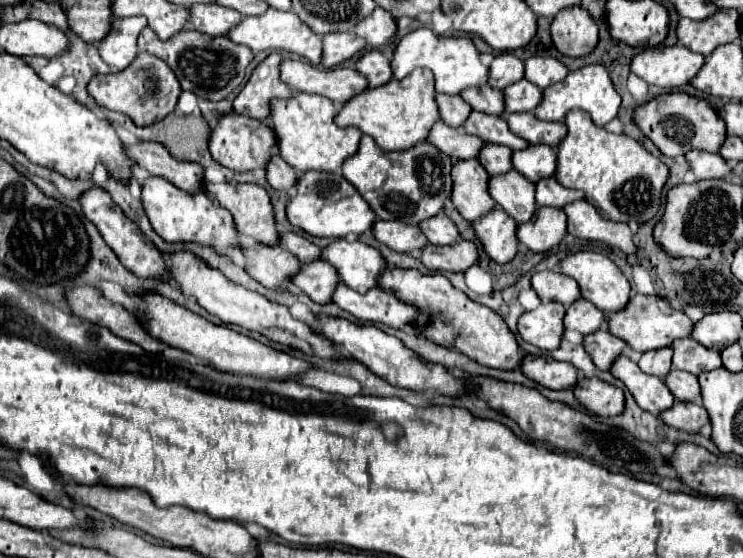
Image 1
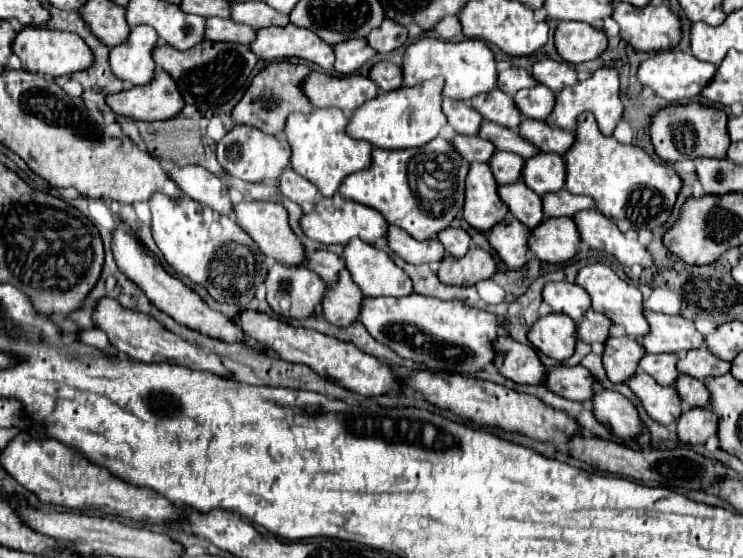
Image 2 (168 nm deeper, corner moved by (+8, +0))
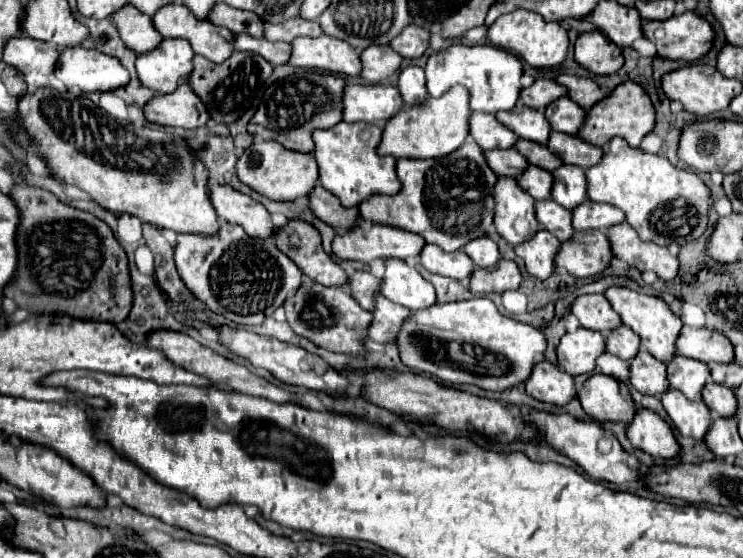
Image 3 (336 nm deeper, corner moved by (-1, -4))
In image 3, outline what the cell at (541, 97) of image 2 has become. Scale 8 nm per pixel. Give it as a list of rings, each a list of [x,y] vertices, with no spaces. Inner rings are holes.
[[[567,96],[557,100],[557,104],[549,104],[549,108],[545,110],[545,116],[551,122],[553,130],[565,132],[571,136],[577,136],[587,120],[587,112]]]

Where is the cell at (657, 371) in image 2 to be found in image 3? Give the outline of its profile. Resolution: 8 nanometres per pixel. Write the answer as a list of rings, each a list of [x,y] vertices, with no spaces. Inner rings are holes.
[[[685,356],[673,358],[667,366],[667,374],[671,388],[677,388],[689,400],[701,400],[701,390],[711,378],[709,366]]]

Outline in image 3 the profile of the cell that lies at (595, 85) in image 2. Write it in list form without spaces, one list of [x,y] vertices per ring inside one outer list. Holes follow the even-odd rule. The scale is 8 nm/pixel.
[[[637,82],[619,84],[601,104],[595,104],[589,110],[589,120],[585,120],[585,128],[581,128],[581,138],[595,146],[605,146],[611,138],[619,136],[629,142],[629,146],[639,148],[641,140],[655,128],[655,108],[649,94]]]

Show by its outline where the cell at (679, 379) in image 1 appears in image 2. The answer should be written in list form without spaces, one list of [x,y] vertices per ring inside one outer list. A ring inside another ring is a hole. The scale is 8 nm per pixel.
[[[680,374],[674,382],[674,388],[680,396],[680,400],[684,402],[684,406],[708,406],[710,404],[710,394],[706,390],[706,386],[702,384],[702,380],[696,380],[692,376]]]

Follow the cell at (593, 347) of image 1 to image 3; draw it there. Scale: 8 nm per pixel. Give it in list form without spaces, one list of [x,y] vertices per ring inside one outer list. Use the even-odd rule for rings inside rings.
[[[639,352],[631,360],[631,386],[635,386],[641,394],[647,396],[661,396],[669,390],[667,380],[667,366],[661,364],[657,358],[649,356],[649,352]]]

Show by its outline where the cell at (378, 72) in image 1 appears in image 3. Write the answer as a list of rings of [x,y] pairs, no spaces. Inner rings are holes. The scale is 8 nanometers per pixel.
[[[409,66],[399,74],[399,92],[407,106],[423,104],[429,94],[425,88],[425,72],[419,66]]]

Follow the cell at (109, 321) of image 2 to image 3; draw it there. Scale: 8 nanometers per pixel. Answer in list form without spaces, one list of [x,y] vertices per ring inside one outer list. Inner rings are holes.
[[[159,330],[159,332],[151,332],[147,336],[147,344],[149,348],[159,348],[167,358],[171,358],[175,364],[183,366],[185,370],[193,372],[193,374],[199,374],[199,376],[205,376],[209,380],[213,380],[215,384],[221,384],[225,388],[231,388],[233,392],[239,392],[239,394],[247,394],[247,396],[261,396],[265,400],[271,400],[271,402],[295,402],[295,404],[301,404],[297,400],[295,394],[291,394],[289,390],[283,390],[283,388],[277,388],[275,384],[267,382],[265,378],[253,374],[249,368],[233,362],[233,360],[227,360],[223,356],[219,356],[217,352],[213,352],[211,348],[205,348],[201,346],[197,340],[193,340],[191,336],[183,334],[183,332],[171,332],[171,330]]]

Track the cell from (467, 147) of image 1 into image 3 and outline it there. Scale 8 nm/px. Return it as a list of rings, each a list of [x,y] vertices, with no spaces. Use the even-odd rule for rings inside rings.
[[[497,148],[493,152],[485,152],[485,156],[487,156],[487,162],[493,168],[493,172],[497,172],[497,176],[517,178],[529,166],[525,156],[521,156],[515,148],[509,148],[509,150],[499,150]]]

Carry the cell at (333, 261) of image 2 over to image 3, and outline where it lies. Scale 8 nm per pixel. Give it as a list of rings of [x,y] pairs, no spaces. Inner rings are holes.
[[[355,272],[349,278],[349,294],[355,296],[355,300],[365,310],[375,310],[375,294],[381,292],[381,282],[371,272]]]

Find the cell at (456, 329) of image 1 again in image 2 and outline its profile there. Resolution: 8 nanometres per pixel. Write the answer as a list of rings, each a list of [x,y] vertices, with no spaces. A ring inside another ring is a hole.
[[[500,336],[494,340],[494,366],[496,370],[512,382],[520,384],[542,384],[546,368],[538,360],[532,346],[520,344],[510,336]]]

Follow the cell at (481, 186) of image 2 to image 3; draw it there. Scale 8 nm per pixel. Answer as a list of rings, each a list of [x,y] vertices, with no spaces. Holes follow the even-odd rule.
[[[499,176],[495,188],[495,226],[501,238],[511,246],[519,246],[529,240],[537,230],[539,222],[535,218],[535,200],[519,188],[515,180]]]

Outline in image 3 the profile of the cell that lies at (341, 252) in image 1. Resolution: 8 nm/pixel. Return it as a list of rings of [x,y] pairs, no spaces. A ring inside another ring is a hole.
[[[385,260],[381,294],[409,310],[425,310],[437,304],[435,288],[421,274],[401,260]]]

